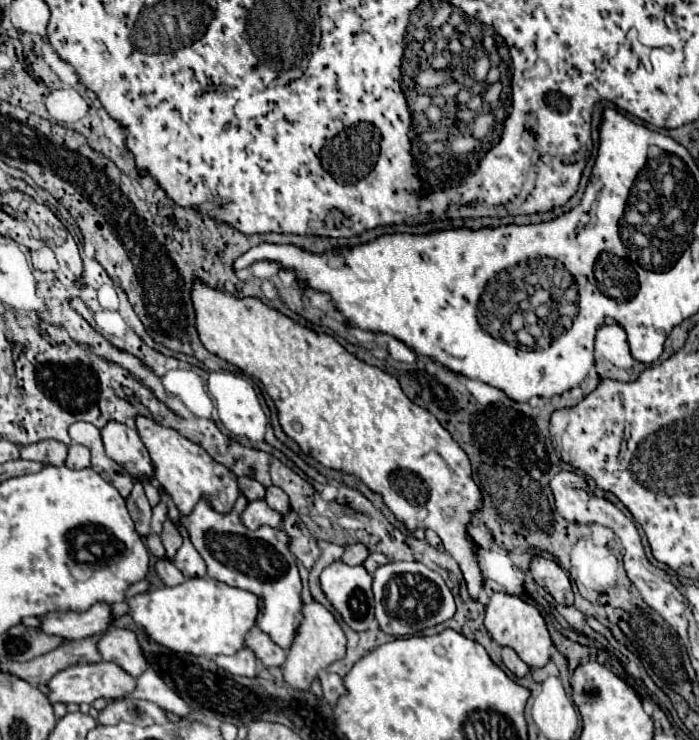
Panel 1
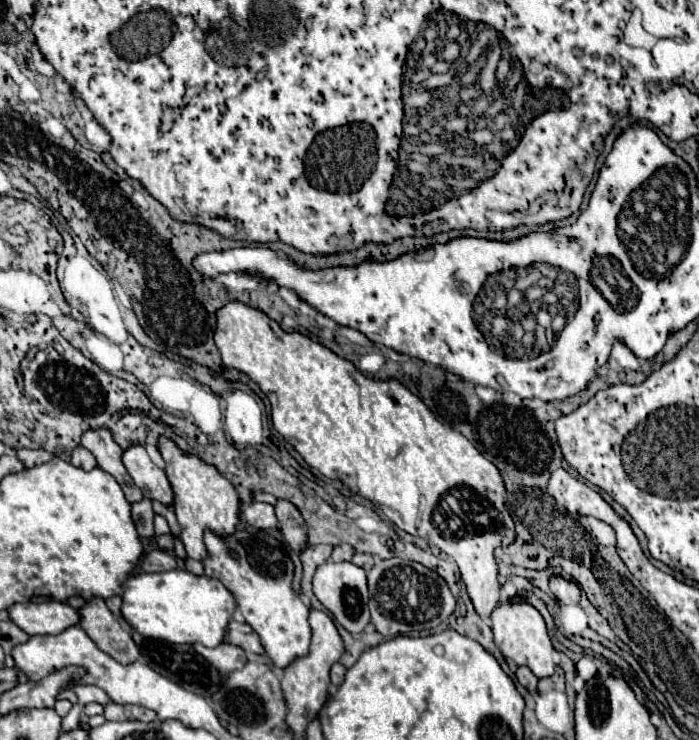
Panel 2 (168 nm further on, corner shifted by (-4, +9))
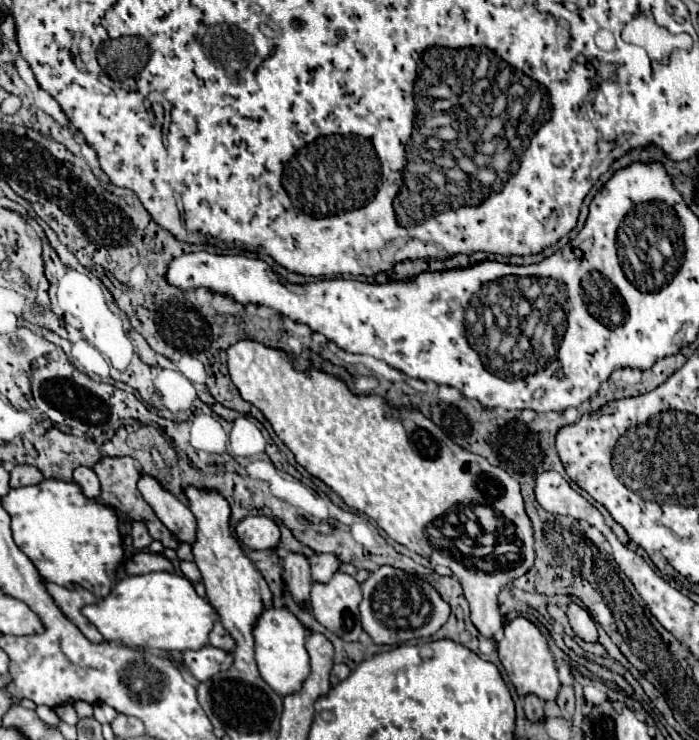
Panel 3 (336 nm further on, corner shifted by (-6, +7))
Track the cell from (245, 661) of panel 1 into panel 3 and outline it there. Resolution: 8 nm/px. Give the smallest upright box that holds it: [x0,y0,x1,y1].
[183,646,233,680]

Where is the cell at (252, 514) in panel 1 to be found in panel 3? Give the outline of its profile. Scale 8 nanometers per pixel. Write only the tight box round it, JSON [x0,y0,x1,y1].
[235,516,281,550]

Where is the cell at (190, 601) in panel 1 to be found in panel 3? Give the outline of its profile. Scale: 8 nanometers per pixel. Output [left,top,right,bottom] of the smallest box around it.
[81,572,215,652]

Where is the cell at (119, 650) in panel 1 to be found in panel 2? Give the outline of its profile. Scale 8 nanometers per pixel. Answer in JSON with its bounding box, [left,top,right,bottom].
[79,598,139,664]

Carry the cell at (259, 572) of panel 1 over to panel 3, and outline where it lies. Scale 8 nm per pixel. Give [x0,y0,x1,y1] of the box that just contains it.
[253,608,309,696]

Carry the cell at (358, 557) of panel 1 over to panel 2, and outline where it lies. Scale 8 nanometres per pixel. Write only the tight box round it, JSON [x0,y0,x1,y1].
[331,544,355,562]

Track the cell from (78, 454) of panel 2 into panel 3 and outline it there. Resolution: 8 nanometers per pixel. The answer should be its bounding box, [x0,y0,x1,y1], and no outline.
[73,466,101,498]

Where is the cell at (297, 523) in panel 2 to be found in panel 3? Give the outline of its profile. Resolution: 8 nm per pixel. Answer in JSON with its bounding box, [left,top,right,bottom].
[283,554,311,606]

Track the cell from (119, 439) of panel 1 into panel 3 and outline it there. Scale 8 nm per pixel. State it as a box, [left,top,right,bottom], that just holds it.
[139,474,197,546]

